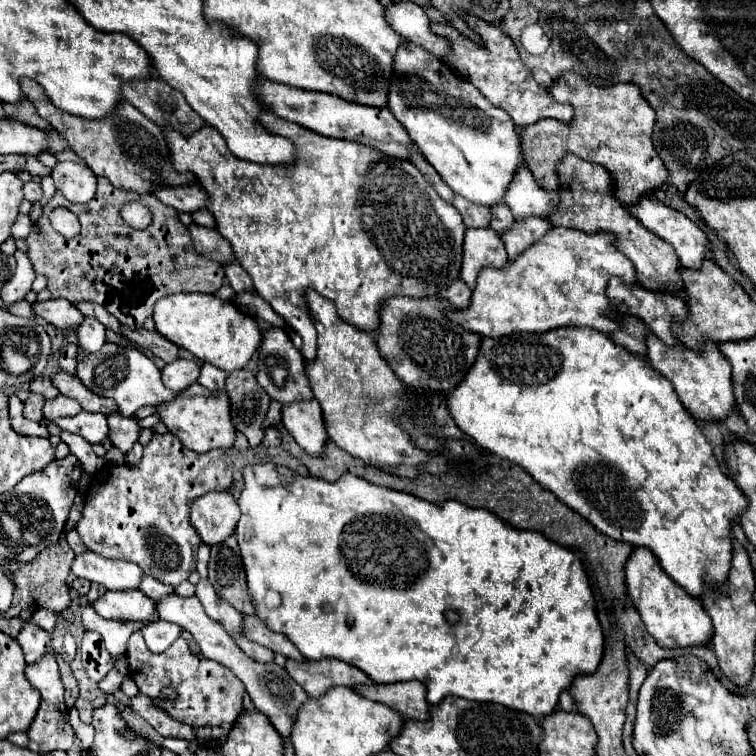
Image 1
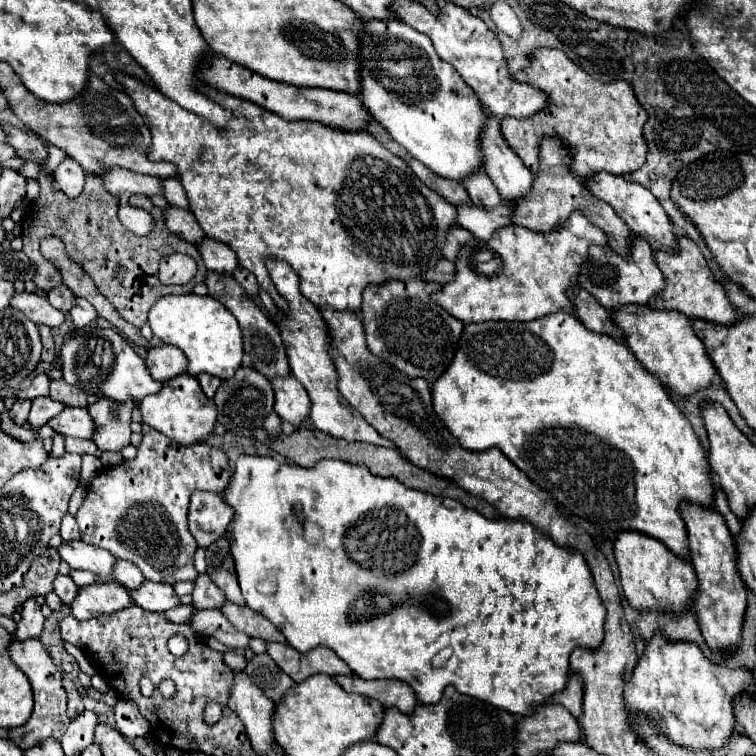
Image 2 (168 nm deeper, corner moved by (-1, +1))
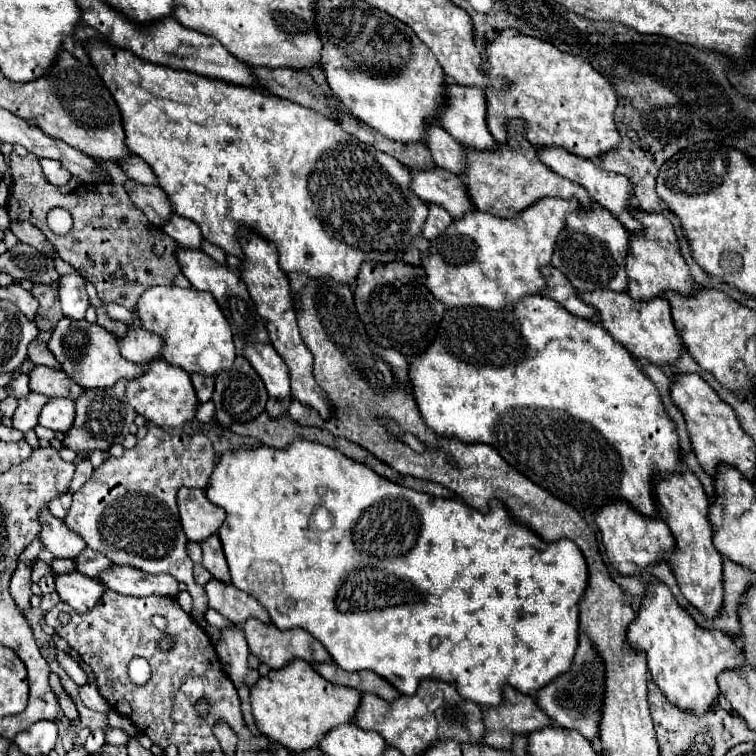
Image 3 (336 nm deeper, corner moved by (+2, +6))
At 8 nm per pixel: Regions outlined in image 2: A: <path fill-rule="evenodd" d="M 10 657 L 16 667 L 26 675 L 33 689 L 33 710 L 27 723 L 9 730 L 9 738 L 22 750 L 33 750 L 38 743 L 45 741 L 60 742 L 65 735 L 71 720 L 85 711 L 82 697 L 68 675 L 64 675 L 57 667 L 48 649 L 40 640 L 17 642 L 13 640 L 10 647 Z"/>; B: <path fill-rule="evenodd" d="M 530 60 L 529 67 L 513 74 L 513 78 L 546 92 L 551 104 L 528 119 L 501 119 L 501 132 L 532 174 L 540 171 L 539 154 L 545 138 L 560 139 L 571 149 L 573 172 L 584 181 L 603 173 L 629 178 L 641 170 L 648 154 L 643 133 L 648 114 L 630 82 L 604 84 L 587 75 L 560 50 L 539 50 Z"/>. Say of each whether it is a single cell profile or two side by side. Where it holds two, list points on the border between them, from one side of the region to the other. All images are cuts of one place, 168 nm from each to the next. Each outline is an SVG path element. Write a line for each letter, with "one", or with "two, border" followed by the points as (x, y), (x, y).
A: two, border (64, 675), (62, 685), (66, 693), (66, 713), (71, 719)
B: one

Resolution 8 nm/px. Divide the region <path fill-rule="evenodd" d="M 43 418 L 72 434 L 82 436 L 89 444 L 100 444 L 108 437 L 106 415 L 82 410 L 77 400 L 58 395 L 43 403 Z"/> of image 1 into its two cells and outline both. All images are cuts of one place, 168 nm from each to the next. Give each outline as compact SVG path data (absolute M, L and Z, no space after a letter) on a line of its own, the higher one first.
M58 395L53 399L46 399L43 403L44 421L53 422L66 416L75 416L82 411L77 400L68 396Z
M82 410L75 416L62 417L54 422L61 430L82 436L91 445L100 444L108 437L107 417L102 413Z

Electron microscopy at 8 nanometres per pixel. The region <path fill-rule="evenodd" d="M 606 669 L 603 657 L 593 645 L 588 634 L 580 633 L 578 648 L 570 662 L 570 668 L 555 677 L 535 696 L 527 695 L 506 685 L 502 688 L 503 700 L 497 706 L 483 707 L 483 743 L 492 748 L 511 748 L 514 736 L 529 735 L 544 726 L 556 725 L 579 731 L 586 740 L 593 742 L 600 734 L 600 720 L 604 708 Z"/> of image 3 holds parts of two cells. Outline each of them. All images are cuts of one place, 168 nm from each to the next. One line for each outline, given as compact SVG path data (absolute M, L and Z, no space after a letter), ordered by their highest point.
M580 633L578 648L570 662L570 668L555 677L534 696L535 702L548 714L552 723L561 728L579 731L586 740L593 742L600 734L600 720L604 708L606 669L603 657L593 645L588 634Z
M509 685L503 686L502 695L503 700L497 706L483 707L482 709L483 743L488 746L499 749L511 748L514 736L518 734L529 735L535 730L553 724L552 720L548 718L548 714L543 712L535 702L534 696L523 694Z

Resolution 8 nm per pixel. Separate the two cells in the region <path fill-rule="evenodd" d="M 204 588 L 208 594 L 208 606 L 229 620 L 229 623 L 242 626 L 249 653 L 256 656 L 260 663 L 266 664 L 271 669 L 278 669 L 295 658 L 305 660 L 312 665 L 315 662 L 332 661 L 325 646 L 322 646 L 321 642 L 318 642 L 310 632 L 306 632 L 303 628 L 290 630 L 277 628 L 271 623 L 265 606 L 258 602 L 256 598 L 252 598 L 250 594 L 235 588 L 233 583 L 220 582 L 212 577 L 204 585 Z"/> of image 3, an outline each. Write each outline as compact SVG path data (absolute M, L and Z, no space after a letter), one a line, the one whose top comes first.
M212 577L204 588L208 594L208 606L229 620L229 623L243 626L249 617L271 623L265 606L250 594L235 588L233 583L220 582Z
M249 617L243 624L242 629L245 633L249 653L256 656L260 663L266 664L271 669L281 668L295 658L305 660L312 665L315 662L332 661L325 646L322 646L321 642L318 642L310 632L306 632L303 628L281 630L272 623L266 624L265 622L260 622L257 618Z

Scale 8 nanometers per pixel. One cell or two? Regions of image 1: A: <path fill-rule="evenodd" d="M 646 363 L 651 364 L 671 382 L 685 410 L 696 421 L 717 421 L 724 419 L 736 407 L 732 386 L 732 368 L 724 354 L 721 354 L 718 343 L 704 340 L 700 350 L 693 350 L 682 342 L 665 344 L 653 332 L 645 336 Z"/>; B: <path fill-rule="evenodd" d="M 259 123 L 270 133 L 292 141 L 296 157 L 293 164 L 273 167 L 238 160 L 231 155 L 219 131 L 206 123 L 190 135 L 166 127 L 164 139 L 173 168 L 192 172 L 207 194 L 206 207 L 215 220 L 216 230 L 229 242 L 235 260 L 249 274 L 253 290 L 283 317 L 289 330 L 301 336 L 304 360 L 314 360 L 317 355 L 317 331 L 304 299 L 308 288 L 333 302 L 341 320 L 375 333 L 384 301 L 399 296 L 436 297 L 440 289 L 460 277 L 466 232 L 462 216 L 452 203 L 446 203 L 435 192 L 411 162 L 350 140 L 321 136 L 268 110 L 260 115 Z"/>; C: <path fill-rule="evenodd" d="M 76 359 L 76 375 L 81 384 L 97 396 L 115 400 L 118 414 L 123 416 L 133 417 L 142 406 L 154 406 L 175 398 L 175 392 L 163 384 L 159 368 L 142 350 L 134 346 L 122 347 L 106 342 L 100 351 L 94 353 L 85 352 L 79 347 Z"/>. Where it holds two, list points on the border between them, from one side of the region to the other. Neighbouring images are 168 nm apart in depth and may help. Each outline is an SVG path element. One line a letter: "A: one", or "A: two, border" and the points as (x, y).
A: one
B: one
C: one

